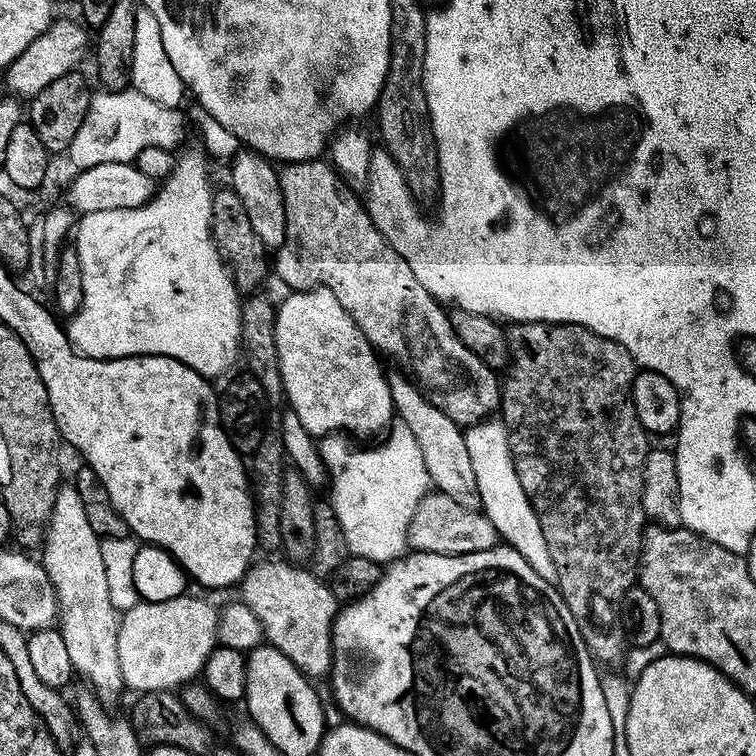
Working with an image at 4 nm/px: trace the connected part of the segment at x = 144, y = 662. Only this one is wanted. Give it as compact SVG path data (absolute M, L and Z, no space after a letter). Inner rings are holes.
M185 594L178 598L170 598L166 602L139 602L119 617L114 664L122 670L125 689L133 688L136 694L166 692L195 681L203 673L204 663L217 644L218 612L206 601Z

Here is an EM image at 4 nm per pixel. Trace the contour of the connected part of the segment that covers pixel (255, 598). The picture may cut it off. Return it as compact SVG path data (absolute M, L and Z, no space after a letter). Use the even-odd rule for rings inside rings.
M287 559L268 560L265 564L253 563L245 574L238 591L241 592L242 602L250 606L254 618L258 618L263 639L273 648L282 650L294 666L309 678L317 678L332 667L332 621L338 611L338 597L327 583L320 581L309 569L297 566Z

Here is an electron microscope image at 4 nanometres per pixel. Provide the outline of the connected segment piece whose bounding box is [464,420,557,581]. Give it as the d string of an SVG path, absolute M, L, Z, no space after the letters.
M482 420L469 425L464 432L467 453L470 454L473 485L475 491L478 490L478 496L485 512L483 515L487 523L495 526L497 535L509 547L518 550L542 578L555 581L557 568L550 558L549 546L542 534L540 519L533 510L525 491L522 490L522 484L512 461L507 429L501 421L490 421Z

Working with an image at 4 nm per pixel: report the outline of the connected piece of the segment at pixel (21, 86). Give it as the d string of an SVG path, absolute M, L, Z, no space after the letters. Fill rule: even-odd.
M53 19L48 29L41 36L34 38L18 58L7 65L4 80L13 97L31 98L39 94L43 88L50 86L54 78L62 78L68 72L75 72L81 67L84 55L90 52L90 36L83 23L75 24L72 20ZM85 32L85 33L84 33Z

